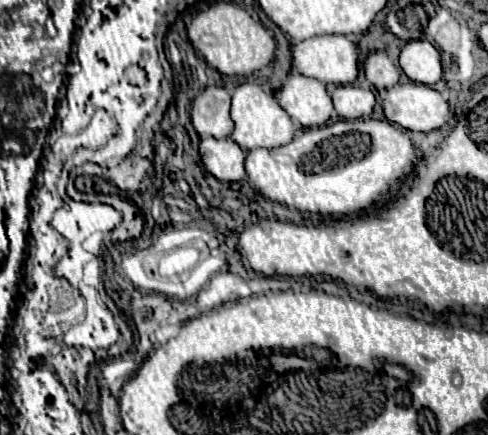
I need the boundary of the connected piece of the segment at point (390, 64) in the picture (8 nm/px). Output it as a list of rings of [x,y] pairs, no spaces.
[[[374,50],[366,56],[364,74],[376,88],[394,86],[400,78],[398,64],[384,50]]]

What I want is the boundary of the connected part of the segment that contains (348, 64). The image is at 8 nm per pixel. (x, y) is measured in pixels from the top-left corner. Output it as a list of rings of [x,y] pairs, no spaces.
[[[286,36],[290,43],[290,52],[292,56],[292,69],[298,74],[304,74],[308,78],[316,78],[324,84],[352,84],[358,76],[358,54],[354,42],[350,42],[346,36],[314,36],[302,42],[292,42]]]

